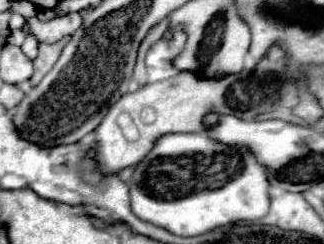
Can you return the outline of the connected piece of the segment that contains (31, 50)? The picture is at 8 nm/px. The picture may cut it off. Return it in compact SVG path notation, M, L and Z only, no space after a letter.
M27 32L27 38L25 38L23 46L21 46L27 58L31 58L31 60L33 60L33 58L37 56L37 44L39 44L39 42L37 42L37 38L35 38L31 32Z

